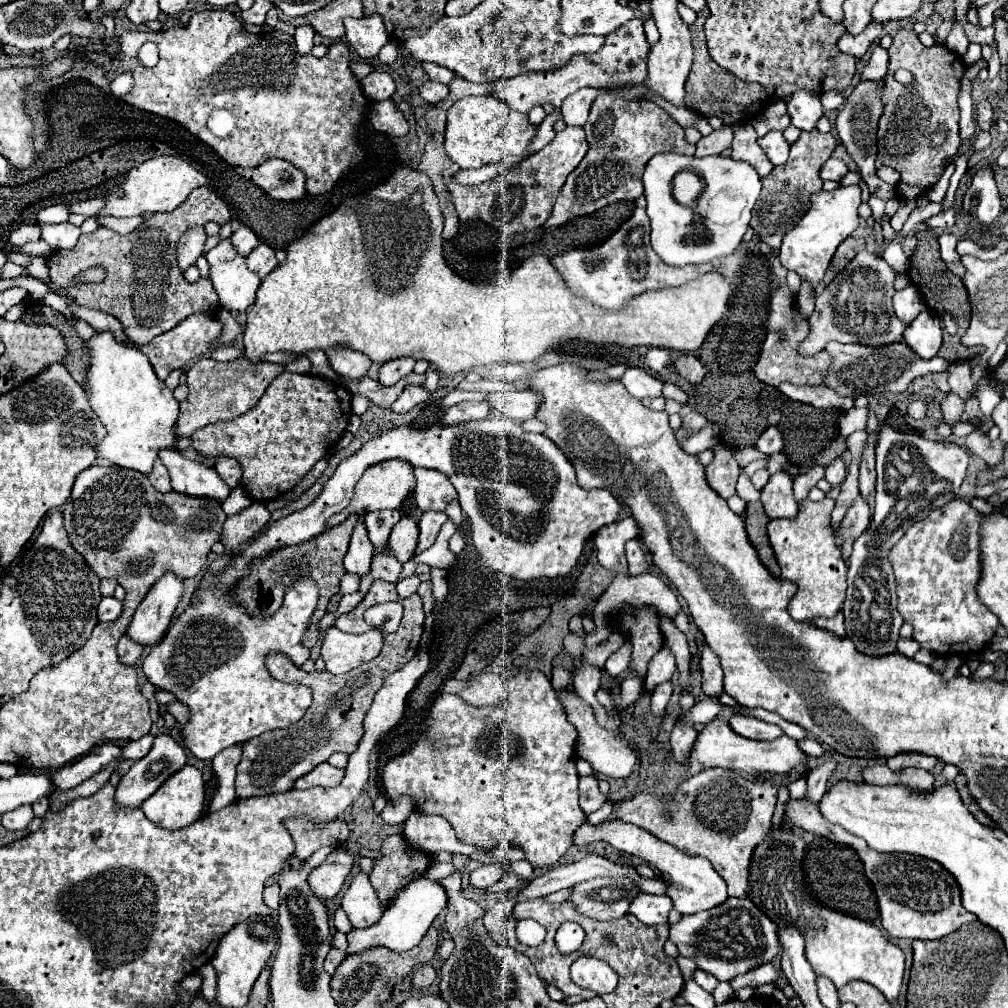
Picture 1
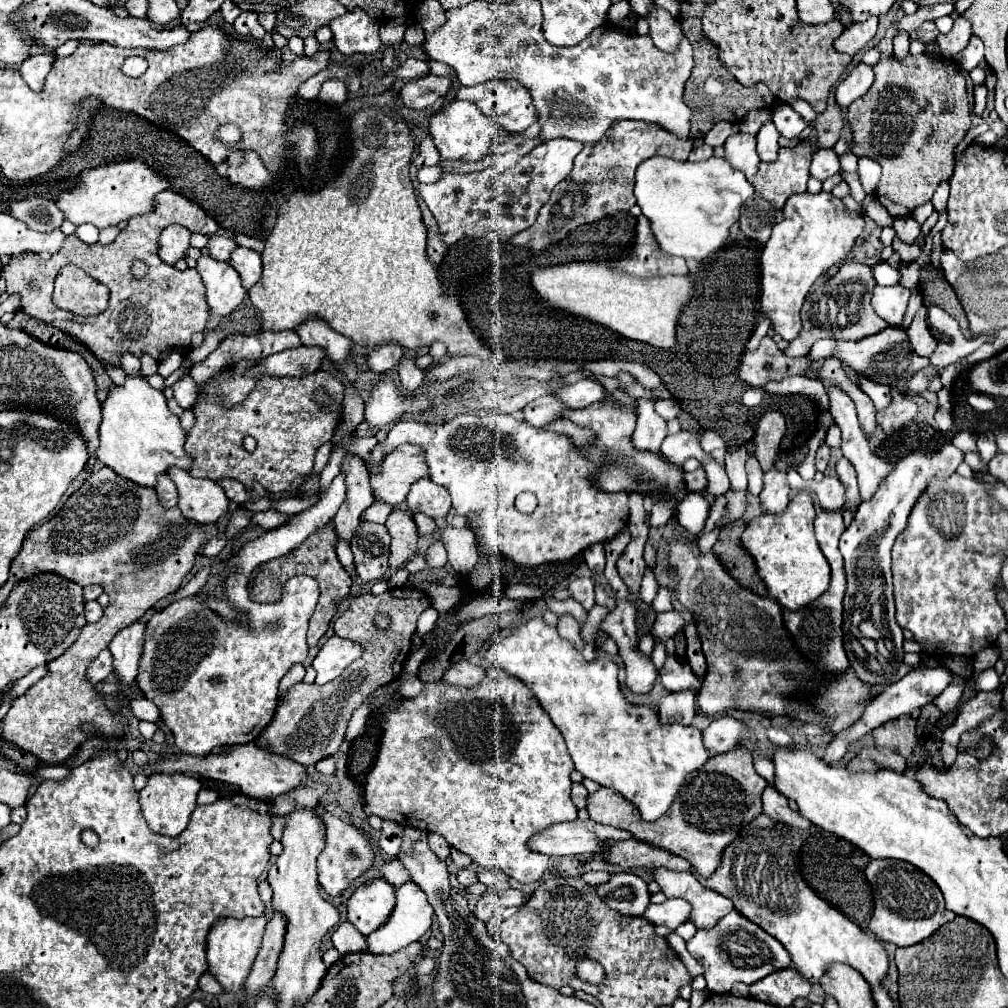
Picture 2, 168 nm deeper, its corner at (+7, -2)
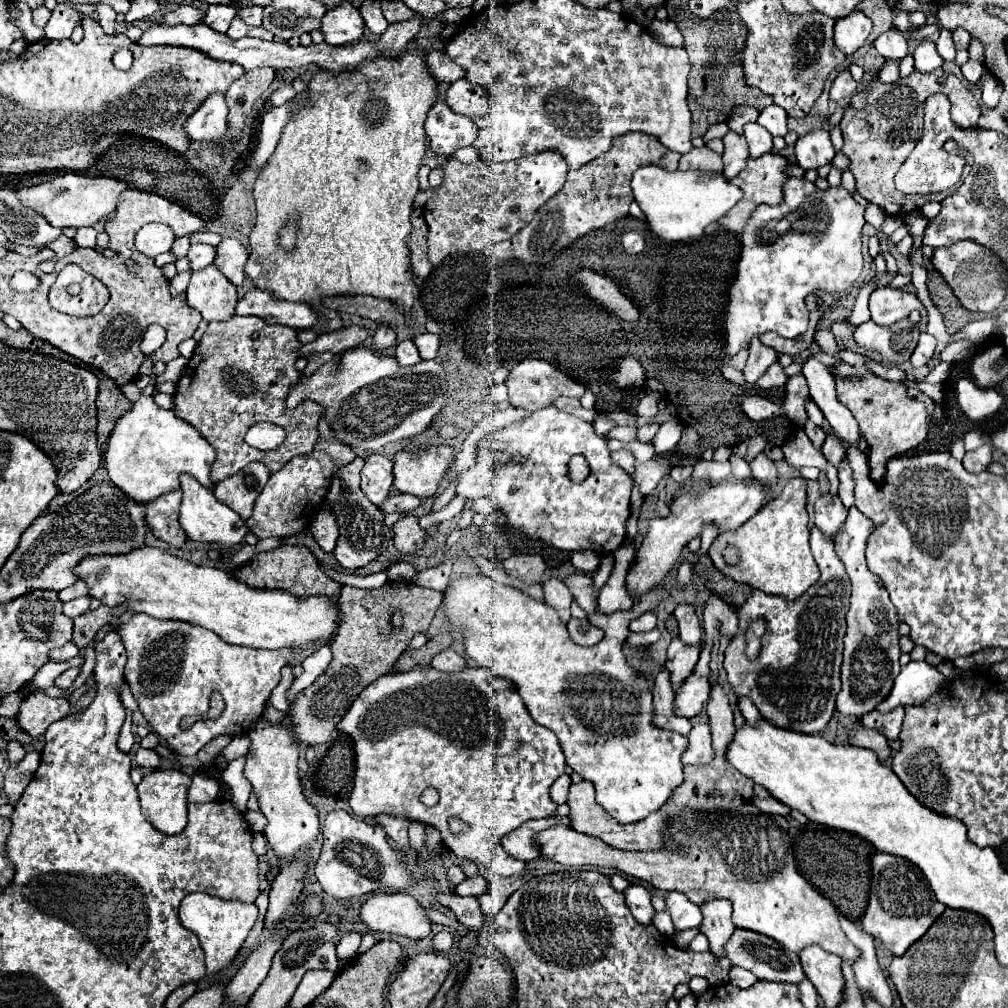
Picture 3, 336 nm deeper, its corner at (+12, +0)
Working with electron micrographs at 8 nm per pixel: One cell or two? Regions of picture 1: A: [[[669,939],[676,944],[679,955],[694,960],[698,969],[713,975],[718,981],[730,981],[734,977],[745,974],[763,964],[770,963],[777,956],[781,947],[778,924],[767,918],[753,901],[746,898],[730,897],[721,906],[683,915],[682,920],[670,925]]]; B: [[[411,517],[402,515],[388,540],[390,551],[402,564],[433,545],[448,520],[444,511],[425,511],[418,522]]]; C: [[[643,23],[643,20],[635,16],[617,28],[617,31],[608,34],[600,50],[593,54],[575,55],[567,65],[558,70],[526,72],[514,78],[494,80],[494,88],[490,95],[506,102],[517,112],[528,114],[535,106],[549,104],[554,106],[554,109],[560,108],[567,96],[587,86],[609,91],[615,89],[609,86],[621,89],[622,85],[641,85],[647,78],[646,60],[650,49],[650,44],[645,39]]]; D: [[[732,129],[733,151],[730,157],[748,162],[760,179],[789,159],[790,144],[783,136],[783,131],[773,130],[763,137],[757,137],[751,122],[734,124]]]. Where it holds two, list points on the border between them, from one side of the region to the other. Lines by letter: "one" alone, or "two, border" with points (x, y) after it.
A: one
B: two, border (418, 522), (417, 538), (416, 553)
C: one
D: two, border (758, 137), (758, 144), (774, 166)

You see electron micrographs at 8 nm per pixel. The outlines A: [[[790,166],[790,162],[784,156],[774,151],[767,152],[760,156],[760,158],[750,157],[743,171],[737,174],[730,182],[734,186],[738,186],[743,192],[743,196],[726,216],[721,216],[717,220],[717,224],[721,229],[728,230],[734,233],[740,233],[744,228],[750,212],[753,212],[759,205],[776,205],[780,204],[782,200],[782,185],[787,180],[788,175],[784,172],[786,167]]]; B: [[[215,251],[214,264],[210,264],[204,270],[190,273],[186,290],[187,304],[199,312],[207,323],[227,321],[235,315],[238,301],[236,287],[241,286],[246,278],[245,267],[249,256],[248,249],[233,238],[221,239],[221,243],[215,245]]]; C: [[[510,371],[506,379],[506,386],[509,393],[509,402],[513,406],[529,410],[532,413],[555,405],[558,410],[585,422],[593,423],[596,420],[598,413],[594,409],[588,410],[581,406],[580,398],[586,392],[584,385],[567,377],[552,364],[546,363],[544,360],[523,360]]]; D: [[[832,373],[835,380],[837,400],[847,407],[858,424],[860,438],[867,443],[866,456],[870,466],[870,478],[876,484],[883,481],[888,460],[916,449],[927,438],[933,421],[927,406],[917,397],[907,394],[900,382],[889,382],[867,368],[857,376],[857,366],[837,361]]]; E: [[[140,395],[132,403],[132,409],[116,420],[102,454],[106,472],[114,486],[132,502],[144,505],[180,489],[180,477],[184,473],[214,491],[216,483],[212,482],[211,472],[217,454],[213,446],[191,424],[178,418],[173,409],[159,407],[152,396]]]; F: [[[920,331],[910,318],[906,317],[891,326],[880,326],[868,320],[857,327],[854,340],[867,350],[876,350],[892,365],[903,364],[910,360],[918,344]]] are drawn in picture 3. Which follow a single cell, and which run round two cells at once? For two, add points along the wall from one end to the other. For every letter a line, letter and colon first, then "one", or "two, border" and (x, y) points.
A: one
B: two, border (214, 263), (214, 266), (235, 287)
C: two, border (579, 399), (564, 396), (558, 398), (554, 404)
D: one
E: one
F: one

